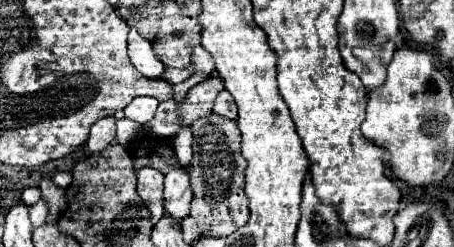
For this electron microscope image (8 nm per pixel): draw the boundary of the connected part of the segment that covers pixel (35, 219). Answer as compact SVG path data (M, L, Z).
M41 199L41 201L37 201L35 205L31 205L31 207L29 207L29 217L31 217L33 227L43 225L43 223L47 221L47 215L49 215L49 205L47 205L43 199Z

